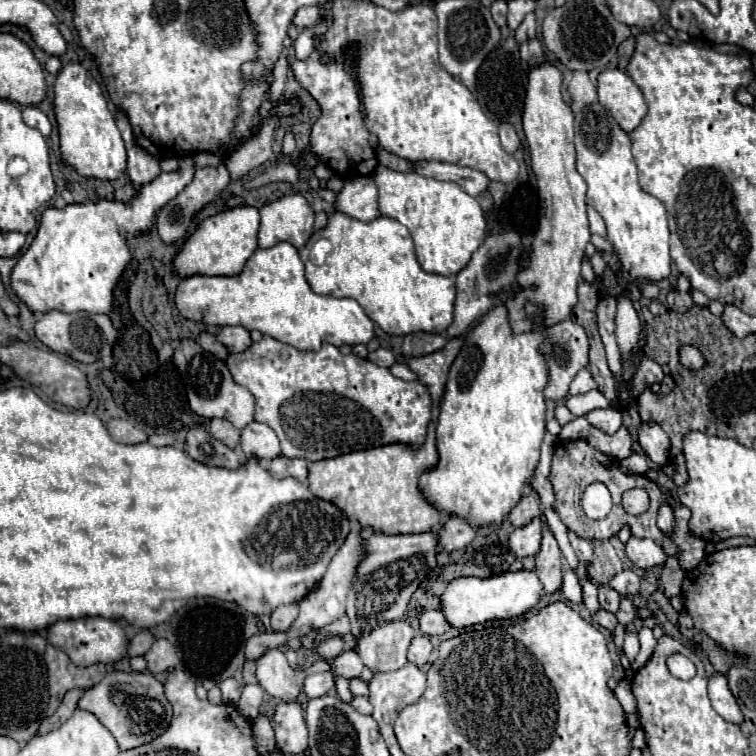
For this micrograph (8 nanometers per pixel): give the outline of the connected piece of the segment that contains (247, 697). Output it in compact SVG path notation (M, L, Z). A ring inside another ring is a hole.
M243 685L241 697L235 703L235 709L239 715L243 715L247 721L253 721L261 713L261 703L263 703L263 689L259 685Z

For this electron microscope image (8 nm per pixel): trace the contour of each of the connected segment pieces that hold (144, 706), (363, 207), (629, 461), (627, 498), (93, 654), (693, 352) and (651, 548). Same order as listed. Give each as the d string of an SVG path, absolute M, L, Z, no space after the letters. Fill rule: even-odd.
M111 671L101 683L83 693L77 707L93 713L113 733L115 741L119 743L119 749L135 749L143 743L153 741L163 731L167 731L173 717L171 703L165 699L163 683L155 679L149 671Z
M357 177L343 185L337 195L337 211L347 213L359 221L373 221L377 219L379 205L377 205L377 185L371 177Z
M634 453L624 461L621 461L619 467L621 467L623 473L638 473L640 475L643 475L649 469L645 455L637 453Z
M629 489L623 493L623 509L629 515L641 515L649 507L649 497L643 489Z
M83 617L83 619L65 619L55 621L47 629L47 641L53 647L59 647L63 653L69 655L77 667L89 667L95 663L117 663L127 655L127 635L119 621L103 619L103 617Z
M687 345L687 347L683 347L683 365L685 367L693 367L693 369L701 369L703 365L705 365L705 361L703 361L703 355L699 353L699 349L695 349L695 347L691 347L691 345Z
M631 537L625 543L625 553L631 559L631 563L635 567L641 567L641 569L647 569L647 567L653 567L653 565L663 565L665 559L667 559L665 551L651 539Z

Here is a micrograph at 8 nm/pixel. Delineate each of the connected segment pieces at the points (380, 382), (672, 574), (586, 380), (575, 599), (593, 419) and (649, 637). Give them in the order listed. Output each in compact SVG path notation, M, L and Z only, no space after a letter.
M263 337L243 353L233 353L227 359L227 367L235 383L247 387L257 399L255 421L269 425L279 441L283 455L289 459L321 461L339 457L351 451L363 451L371 447L383 447L391 443L403 443L411 449L423 445L427 425L431 421L431 395L421 381L403 381L391 375L389 369L375 365L369 359L357 355L343 355L335 345L323 343L315 353L299 351L273 337Z
M669 557L665 567L663 567L663 575L661 575L661 585L667 597L679 595L681 593L681 581L683 581L685 573L679 567L679 561L675 557Z
M581 369L581 371L575 375L575 379L571 381L569 395L581 395L581 393L587 393L587 391L591 391L591 389L595 389L595 381L593 381L589 369Z
M565 569L563 573L563 597L571 603L577 603L581 605L583 603L583 589L581 589L581 583L579 583L579 577L571 571L571 569Z
M613 407L589 411L589 413L585 415L585 419L587 419L593 427L597 427L597 429L601 429L601 431L605 431L605 433L615 433L615 431L621 427L621 413L619 413L617 409L613 409Z
M643 627L643 629L639 631L639 641L641 641L641 651L639 651L639 655L635 657L635 661L631 663L633 671L641 669L641 667L647 663L647 659L651 657L651 653L655 651L655 645L657 645L657 639L653 637L653 633L651 633L649 627Z

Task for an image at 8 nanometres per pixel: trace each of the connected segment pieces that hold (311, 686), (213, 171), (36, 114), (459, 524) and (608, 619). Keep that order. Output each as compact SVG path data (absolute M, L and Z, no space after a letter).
M315 673L315 675L309 675L309 677L305 679L305 693L307 693L311 699L325 695L331 687L335 687L331 673Z
M225 165L197 169L193 181L175 199L171 199L167 205L163 205L161 211L157 213L157 231L159 231L159 237L163 239L163 243L171 245L179 239L185 239L187 233L189 233L187 231L189 219L193 219L205 205L209 205L217 195L221 195L227 189L227 185L229 185L229 171L227 171Z
M23 107L23 121L25 121L29 127L39 129L43 137L49 137L49 133L51 133L51 123L49 123L49 119L43 115L41 109L37 109L37 107Z
M443 517L439 525L439 547L441 551L457 551L475 539L475 529L459 517Z
M601 609L599 613L595 613L593 617L595 617L595 621L597 621L599 625L603 625L603 627L607 627L609 631L613 631L613 629L617 627L617 617L615 617L613 613L609 613L609 611L605 611L605 609Z

